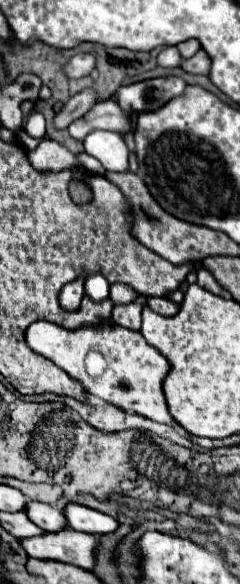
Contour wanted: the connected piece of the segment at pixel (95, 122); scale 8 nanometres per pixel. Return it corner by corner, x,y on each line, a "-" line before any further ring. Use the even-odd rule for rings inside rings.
107,99
107,101
99,101
89,113
85,113
81,119
77,119
69,125
71,137
75,137
79,141
93,129
127,133
133,129
133,119
123,109
119,109
117,101

